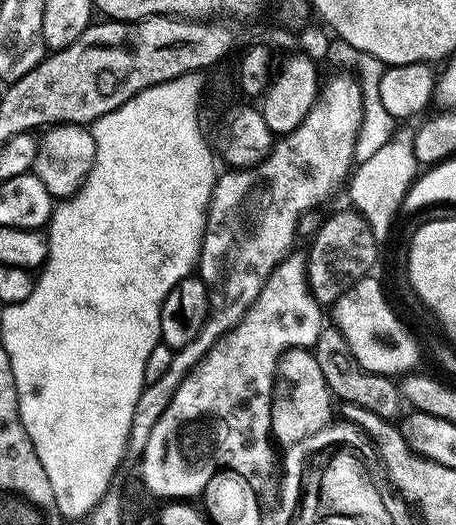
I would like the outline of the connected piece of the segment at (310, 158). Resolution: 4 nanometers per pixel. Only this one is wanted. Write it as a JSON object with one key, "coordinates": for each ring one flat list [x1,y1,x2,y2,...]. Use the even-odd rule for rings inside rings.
{"coordinates":[[341,73,345,75,333,75,329,80,320,84,317,100,313,102,313,107,307,113,307,117,303,117,303,121,291,133,287,133,281,138,278,138,268,155,264,159,253,164,251,167,243,167,240,169,229,169,218,174,217,184,211,193,211,201,209,202,209,212,205,214,205,236,201,238,201,258,199,260,199,277,205,282,205,286,209,289,209,315,203,321,203,329,199,329,199,333,195,333,195,341,187,341,187,345,176,348,171,357,171,366,168,367,167,373,162,373,156,381,151,381,145,384,145,388,141,390,141,396,135,407,135,417,131,419,131,433,129,434,129,444,132,450,137,450,137,453,144,452,147,445,147,437,151,437,151,429,155,429,155,421,159,421,159,417,163,417,163,409,167,409,167,405,171,405,171,397,175,397,175,389,179,389,181,382,189,375,189,370,193,368,197,362,202,359,205,354,215,345,215,341,219,341,226,335,232,327,237,327,239,321,245,316,247,311,251,309,251,305,259,297,259,293,263,289,265,282,271,277,273,270,279,264,284,263,285,259,294,250,293,242,299,239,299,228,301,218,308,213,320,208,323,203,327,202,337,190,346,186,347,180,350,178,351,172,354,170,355,162,353,154,355,153,356,138,359,136,359,129,364,121,364,99,361,92,361,83,357,76,353,73]]}

